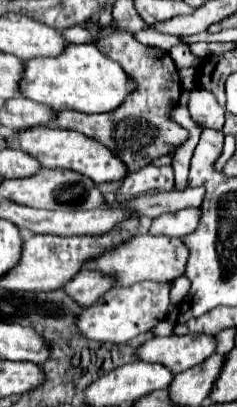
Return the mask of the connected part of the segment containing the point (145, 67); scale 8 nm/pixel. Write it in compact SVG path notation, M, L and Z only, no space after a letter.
M110 33L110 35L102 37L96 45L110 59L118 61L130 77L136 79L138 89L126 99L126 103L122 107L118 107L112 113L86 115L86 113L76 113L76 111L62 111L62 113L58 113L56 127L80 131L80 133L104 143L112 153L116 153L116 157L120 157L126 163L128 173L132 173L132 171L148 165L152 159L172 153L188 139L188 131L182 129L180 125L176 125L168 117L168 113L180 101L182 83L178 77L178 69L168 51L156 49L156 47L146 47L128 33Z

